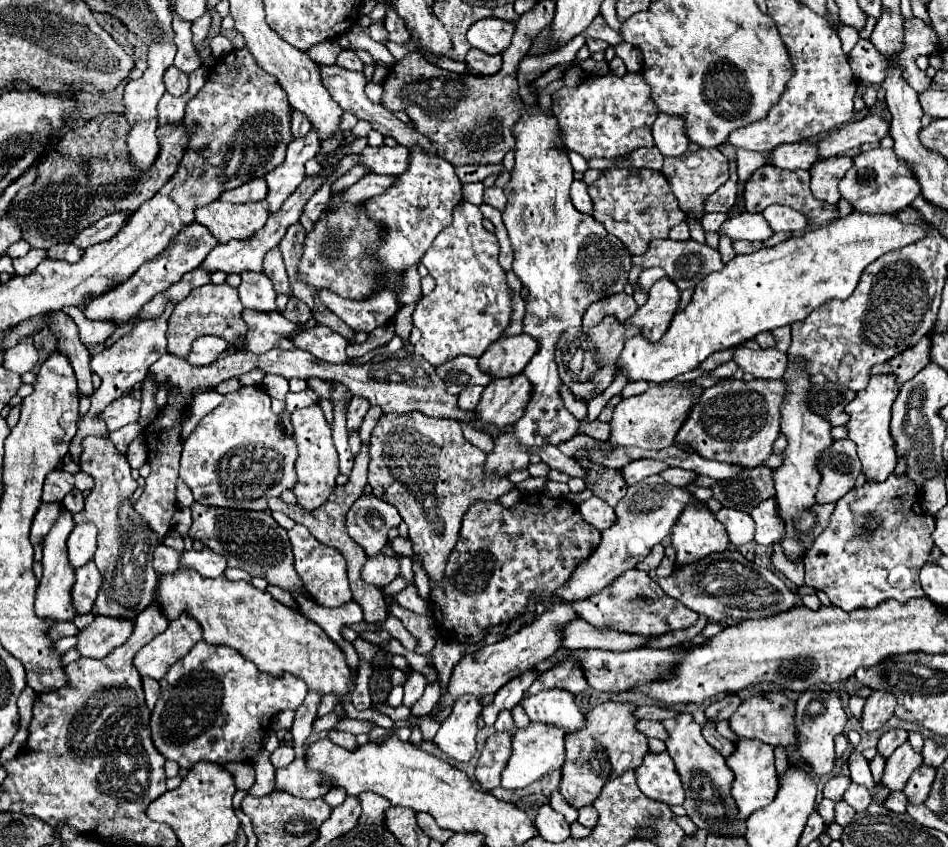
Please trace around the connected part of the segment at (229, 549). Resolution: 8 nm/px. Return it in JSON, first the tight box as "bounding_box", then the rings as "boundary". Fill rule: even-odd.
{"bounding_box":[189,502,305,594],"boundary":[[[193,502],[191,510],[193,510],[193,526],[189,530],[191,540],[201,540],[207,548],[211,548],[213,552],[221,554],[227,560],[229,568],[241,568],[241,570],[249,572],[251,576],[261,576],[269,584],[279,586],[279,588],[283,588],[287,592],[305,594],[305,590],[301,590],[301,578],[297,578],[297,572],[293,570],[293,552],[289,550],[287,530],[281,528],[273,520],[271,514],[267,514],[267,512],[251,512],[251,510],[221,510],[221,508],[213,508],[213,506],[201,506],[197,502]]]}

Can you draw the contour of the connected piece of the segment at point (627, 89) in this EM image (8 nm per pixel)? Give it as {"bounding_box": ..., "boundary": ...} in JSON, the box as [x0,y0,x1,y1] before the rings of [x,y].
{"bounding_box":[551,72,659,160],"boundary":[[[613,72],[605,76],[587,76],[575,88],[559,88],[551,98],[563,146],[579,152],[585,160],[617,158],[631,154],[641,146],[653,146],[651,124],[659,110],[653,106],[653,98],[649,98],[649,84],[641,78],[641,72],[627,72],[625,76],[615,76]]]}

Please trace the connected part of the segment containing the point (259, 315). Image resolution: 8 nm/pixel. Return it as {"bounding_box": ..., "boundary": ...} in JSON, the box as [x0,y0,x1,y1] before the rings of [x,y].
{"bounding_box":[241,310,299,354],"boundary":[[[243,310],[241,316],[247,324],[247,340],[245,348],[253,354],[265,354],[273,348],[279,338],[285,338],[299,324],[285,320],[279,312],[257,312],[257,310]]]}

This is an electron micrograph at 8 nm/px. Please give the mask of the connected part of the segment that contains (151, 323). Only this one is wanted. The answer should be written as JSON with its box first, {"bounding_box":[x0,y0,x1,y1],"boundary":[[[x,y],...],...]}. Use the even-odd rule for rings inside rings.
{"bounding_box":[71,306,173,462],"boundary":[[[169,306],[169,308],[167,308],[161,316],[157,316],[157,318],[137,322],[137,326],[135,326],[129,334],[125,334],[119,342],[115,342],[109,350],[103,350],[103,352],[99,352],[97,356],[93,356],[93,360],[91,360],[91,370],[101,376],[101,386],[99,386],[99,388],[95,390],[95,394],[91,396],[91,410],[89,410],[89,414],[79,422],[79,430],[77,430],[75,438],[71,440],[71,456],[73,456],[75,462],[79,462],[81,448],[83,448],[83,446],[81,446],[81,440],[83,440],[85,436],[89,436],[89,434],[93,434],[93,436],[107,436],[107,434],[109,434],[107,428],[105,428],[105,424],[97,420],[97,414],[99,414],[105,406],[109,406],[115,398],[123,396],[125,390],[129,390],[129,388],[135,386],[137,382],[143,382],[143,378],[147,376],[149,366],[151,366],[161,354],[167,352],[167,336],[165,336],[165,332],[167,332],[167,320],[169,320],[171,312],[173,312],[173,306]]]}

